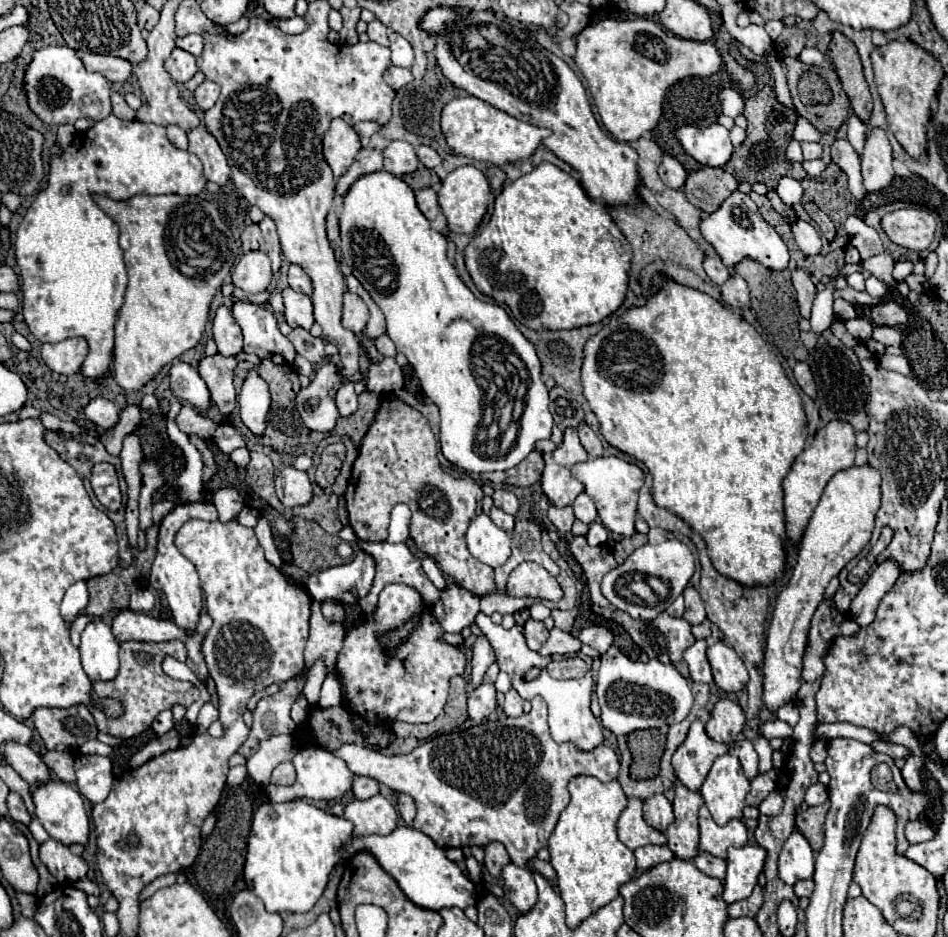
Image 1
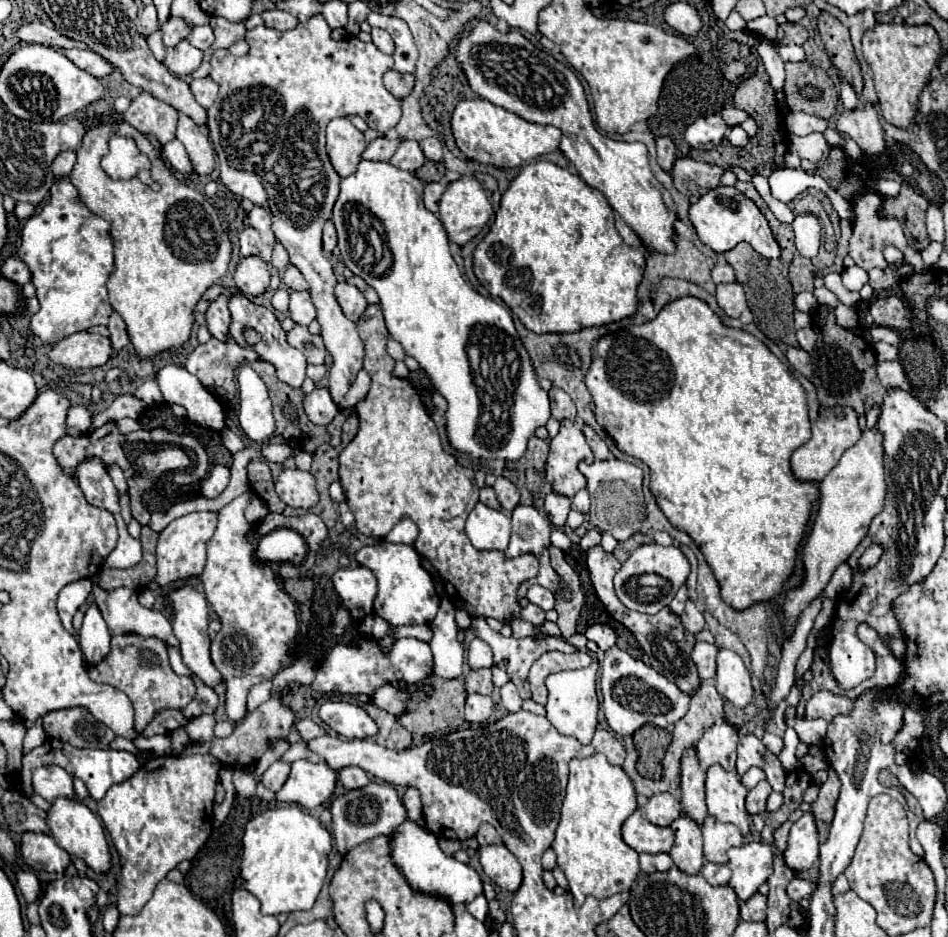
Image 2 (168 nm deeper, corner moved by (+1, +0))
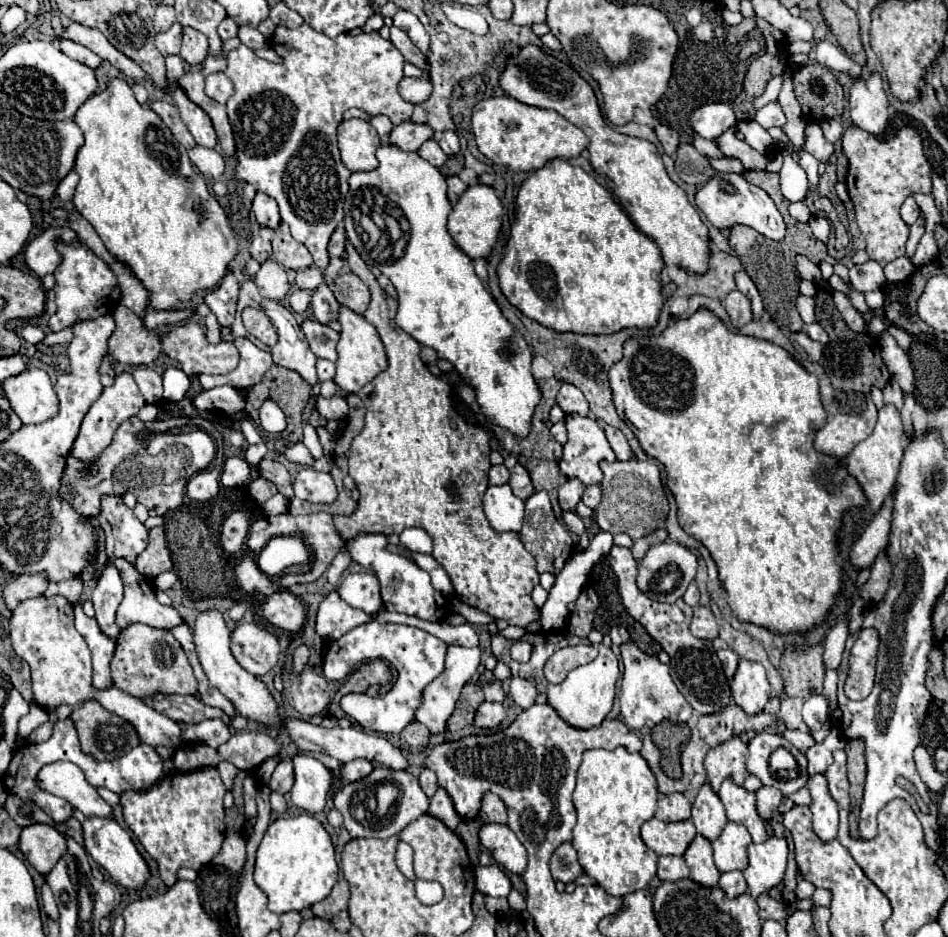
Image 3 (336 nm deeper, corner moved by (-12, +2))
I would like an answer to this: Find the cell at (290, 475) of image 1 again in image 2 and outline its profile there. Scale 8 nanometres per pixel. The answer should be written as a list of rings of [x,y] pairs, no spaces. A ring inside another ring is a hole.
[[[284,469],[276,481],[276,493],[290,507],[310,509],[320,501],[314,475],[300,469]]]

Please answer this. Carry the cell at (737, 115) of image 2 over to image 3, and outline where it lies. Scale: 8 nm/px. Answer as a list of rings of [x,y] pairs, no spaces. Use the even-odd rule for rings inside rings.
[[[769,103],[769,105],[765,105],[763,109],[759,109],[755,113],[755,121],[761,127],[765,127],[765,129],[769,129],[769,127],[783,127],[785,115],[783,115],[783,111],[781,111],[781,107],[777,103]]]

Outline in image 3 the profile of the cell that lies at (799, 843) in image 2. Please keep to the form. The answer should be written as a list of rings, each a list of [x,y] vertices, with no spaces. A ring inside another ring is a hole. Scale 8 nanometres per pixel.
[[[823,775],[809,777],[807,787],[813,797],[813,805],[811,805],[813,831],[823,843],[829,843],[831,839],[837,837],[837,823],[839,823],[837,803],[831,799]]]

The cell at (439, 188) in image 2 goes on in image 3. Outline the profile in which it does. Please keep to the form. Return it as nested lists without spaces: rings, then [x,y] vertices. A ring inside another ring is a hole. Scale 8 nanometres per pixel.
[[[447,177],[447,197],[449,197],[449,203],[455,205],[459,195],[467,189],[467,185],[459,179],[459,177]]]

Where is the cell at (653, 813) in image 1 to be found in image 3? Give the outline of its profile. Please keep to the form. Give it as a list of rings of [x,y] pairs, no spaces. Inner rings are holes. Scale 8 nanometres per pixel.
[[[671,793],[661,795],[655,817],[661,821],[685,821],[691,819],[691,801],[685,795]]]

